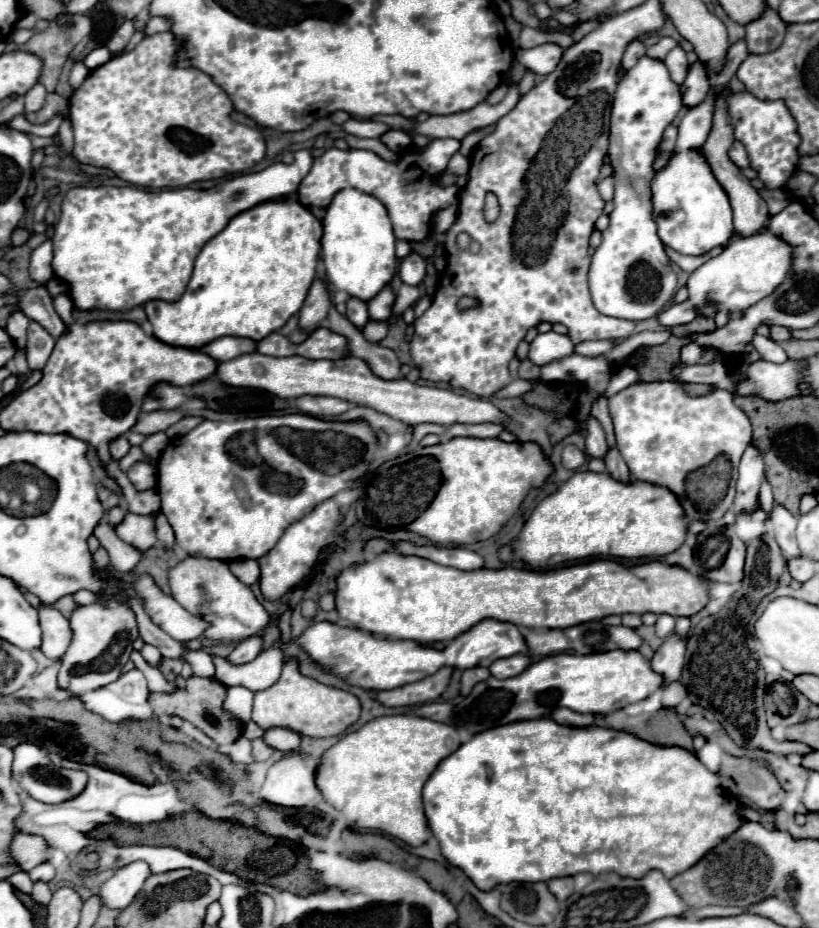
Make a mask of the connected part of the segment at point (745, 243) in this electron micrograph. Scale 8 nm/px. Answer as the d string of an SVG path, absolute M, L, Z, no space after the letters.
M760 231L756 237L732 239L718 257L708 259L694 273L690 273L686 281L688 301L702 317L714 317L718 311L740 313L768 297L784 281L790 271L790 257L792 249L768 231Z

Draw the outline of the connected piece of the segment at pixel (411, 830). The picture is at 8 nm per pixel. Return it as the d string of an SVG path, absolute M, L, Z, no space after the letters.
M386 715L364 723L358 731L346 733L334 743L316 767L316 787L322 799L344 813L350 821L364 829L380 829L408 845L422 845L430 833L424 821L424 805L420 805L420 789L432 775L436 765L460 747L458 731L452 725L436 723L416 715Z

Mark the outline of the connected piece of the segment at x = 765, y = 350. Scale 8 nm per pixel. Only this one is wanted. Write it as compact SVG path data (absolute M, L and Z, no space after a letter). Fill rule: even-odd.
M756 334L751 344L767 361L780 364L788 359L785 351L769 337Z

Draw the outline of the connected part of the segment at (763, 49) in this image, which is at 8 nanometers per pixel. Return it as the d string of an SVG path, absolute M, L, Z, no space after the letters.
M768 9L768 13L764 13L760 21L752 21L750 25L746 25L748 51L756 55L770 53L782 45L784 33L786 33L786 23L778 17L778 13Z

